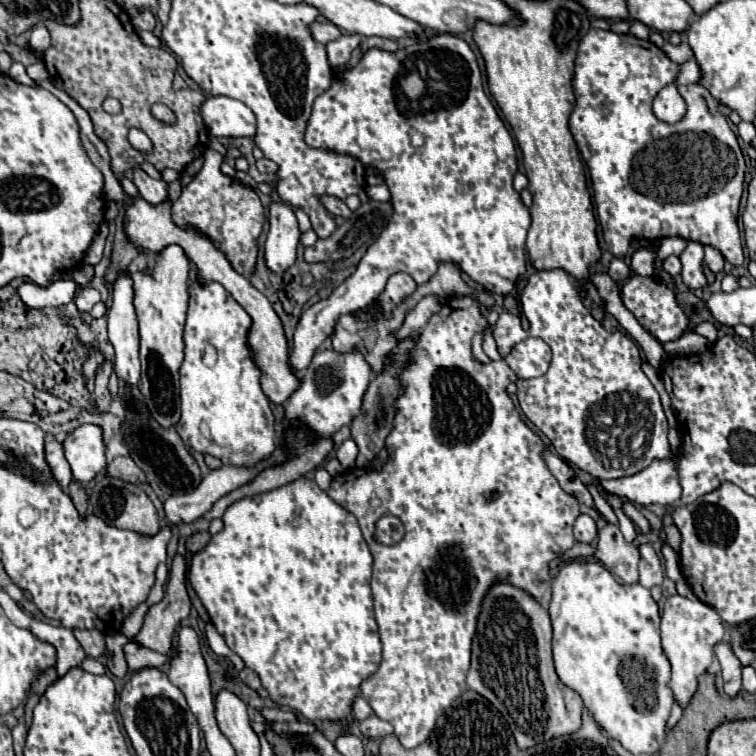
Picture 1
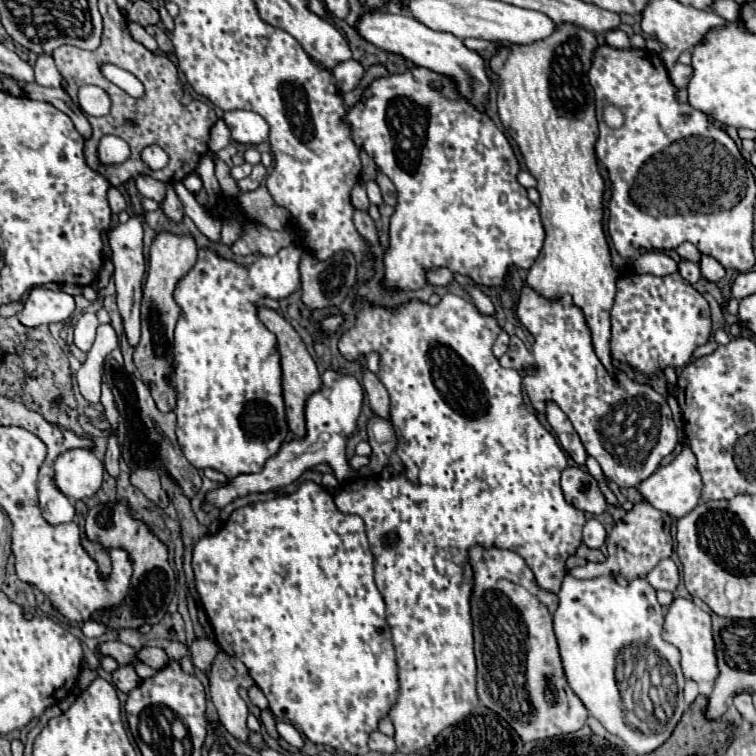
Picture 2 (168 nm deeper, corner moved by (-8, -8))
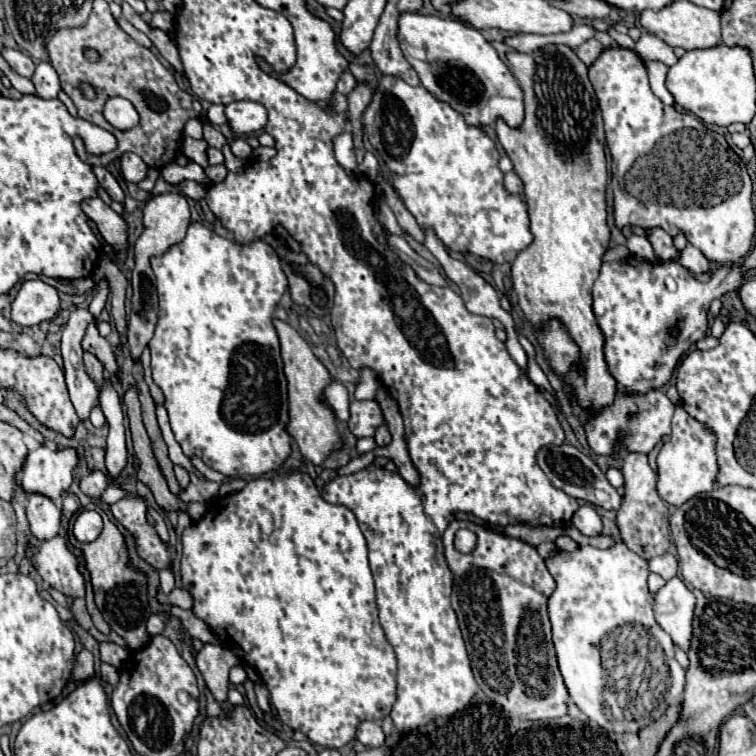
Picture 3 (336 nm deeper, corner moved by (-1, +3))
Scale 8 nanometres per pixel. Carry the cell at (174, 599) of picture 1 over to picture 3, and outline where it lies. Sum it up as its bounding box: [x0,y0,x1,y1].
[101,664,119,686]

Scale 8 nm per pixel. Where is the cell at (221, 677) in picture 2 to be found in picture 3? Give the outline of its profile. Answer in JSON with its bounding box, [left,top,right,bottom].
[197,643,239,702]

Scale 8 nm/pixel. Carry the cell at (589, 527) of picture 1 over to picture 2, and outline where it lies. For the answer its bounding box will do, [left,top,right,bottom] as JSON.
[584,519,606,549]

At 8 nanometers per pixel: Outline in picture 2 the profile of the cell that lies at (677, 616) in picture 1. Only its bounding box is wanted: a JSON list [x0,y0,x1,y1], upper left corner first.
[662,597,716,681]

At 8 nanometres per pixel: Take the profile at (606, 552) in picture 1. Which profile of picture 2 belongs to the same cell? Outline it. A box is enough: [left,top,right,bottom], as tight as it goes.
[566,499,672,579]

